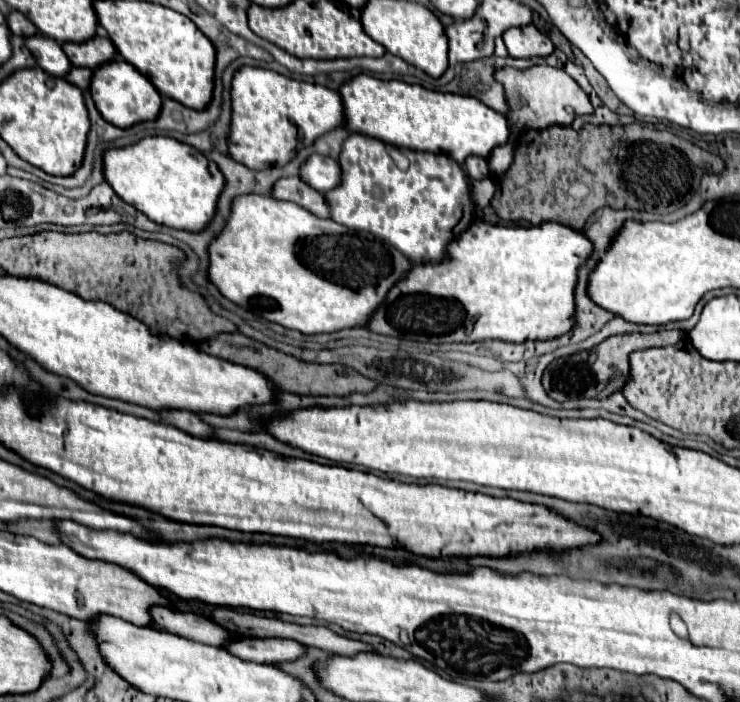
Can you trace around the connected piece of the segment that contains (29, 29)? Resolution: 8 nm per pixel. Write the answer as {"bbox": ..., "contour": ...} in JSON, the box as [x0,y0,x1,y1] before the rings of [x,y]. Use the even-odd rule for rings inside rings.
{"bbox":[7,10,39,38],"contour":[[[13,10],[13,12],[9,14],[7,22],[9,22],[9,28],[11,28],[11,32],[13,32],[15,36],[31,38],[31,36],[39,34],[37,26],[35,26],[27,16],[23,16],[23,14],[21,14],[21,12],[17,12],[17,10]]]}

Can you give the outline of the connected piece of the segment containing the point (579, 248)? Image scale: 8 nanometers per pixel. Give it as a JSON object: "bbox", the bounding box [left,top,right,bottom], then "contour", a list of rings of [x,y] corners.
{"bbox":[369,221,593,344],"contour":[[[485,221],[472,223],[449,244],[447,258],[437,264],[417,264],[409,274],[391,288],[385,304],[369,320],[369,330],[377,334],[445,344],[445,342],[479,342],[479,340],[553,340],[571,332],[575,326],[575,286],[577,270],[589,260],[593,242],[579,230],[559,222],[543,222],[541,226],[523,228]]]}

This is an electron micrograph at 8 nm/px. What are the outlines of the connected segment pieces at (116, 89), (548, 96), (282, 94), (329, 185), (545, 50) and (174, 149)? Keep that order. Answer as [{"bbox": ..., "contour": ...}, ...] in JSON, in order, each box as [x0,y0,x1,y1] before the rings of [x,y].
[{"bbox":[91,58,163,128],"contour":[[[115,58],[109,64],[95,70],[95,76],[91,82],[91,96],[99,112],[105,116],[105,120],[109,120],[109,124],[119,128],[129,128],[145,120],[155,120],[163,104],[159,90],[123,58]]]},{"bbox":[489,66,593,174],"contour":[[[533,66],[529,70],[501,68],[495,72],[495,80],[505,86],[505,94],[509,96],[509,122],[511,122],[511,142],[505,146],[497,146],[489,156],[489,168],[493,174],[503,174],[513,162],[513,148],[517,136],[525,128],[549,128],[553,124],[571,126],[575,116],[593,114],[593,106],[589,96],[581,90],[581,86],[563,70],[551,66]]]},{"bbox":[229,66,345,170],"contour":[[[243,66],[233,78],[231,96],[233,118],[229,154],[253,170],[267,170],[291,162],[297,154],[295,138],[301,146],[311,146],[319,136],[345,126],[343,100],[335,90],[293,80],[265,68]]]},{"bbox":[301,154,341,192],"contour":[[[313,154],[301,166],[301,178],[309,186],[315,186],[319,192],[329,192],[341,184],[341,168],[337,160],[329,156]]]},{"bbox":[503,24,555,58],"contour":[[[533,24],[509,28],[503,34],[503,42],[505,42],[511,58],[549,56],[555,50],[553,42],[545,34],[541,34]]]},{"bbox":[103,136,225,232],"contour":[[[149,136],[133,146],[105,152],[103,170],[113,190],[149,220],[189,232],[201,232],[209,226],[225,188],[225,176],[215,162],[197,148],[169,136]]]}]

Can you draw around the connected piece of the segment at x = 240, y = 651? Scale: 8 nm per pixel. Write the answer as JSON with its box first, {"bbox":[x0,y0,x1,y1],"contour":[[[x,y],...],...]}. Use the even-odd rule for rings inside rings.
{"bbox":[227,638,305,664],"contour":[[[245,638],[227,646],[229,652],[243,660],[259,664],[281,664],[305,656],[305,646],[295,640],[281,638]]]}

